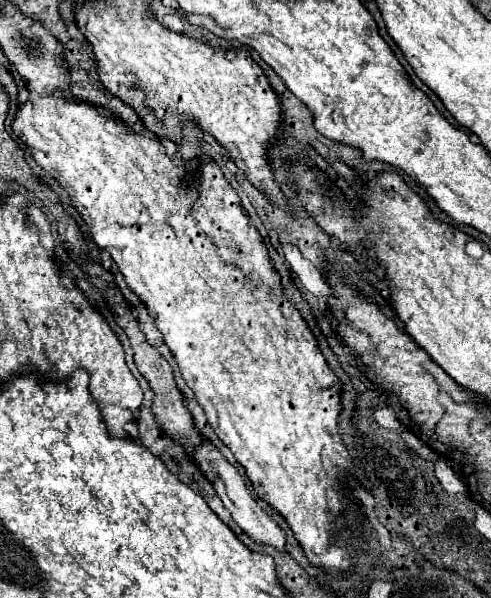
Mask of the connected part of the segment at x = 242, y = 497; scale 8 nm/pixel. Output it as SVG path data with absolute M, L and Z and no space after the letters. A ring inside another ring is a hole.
M204 439L204 443L196 449L194 459L198 461L200 471L208 477L208 481L212 481L212 485L214 485L218 497L222 499L224 507L232 513L232 519L244 529L244 533L246 533L252 541L260 543L260 545L268 545L268 547L274 547L274 549L278 549L278 551L286 551L286 533L284 533L284 529L280 529L280 525L278 525L270 515L266 515L266 513L262 511L262 507L260 507L260 505L256 503L256 499L250 495L250 491L248 491L246 483L242 481L240 473L236 471L236 467L232 467L232 465L224 459L224 455L222 455L208 439Z

